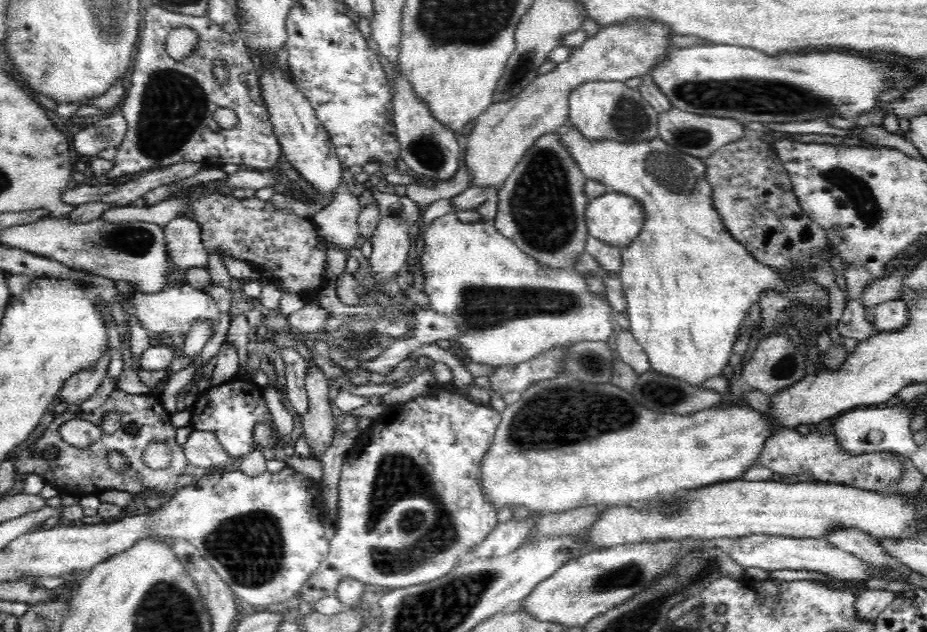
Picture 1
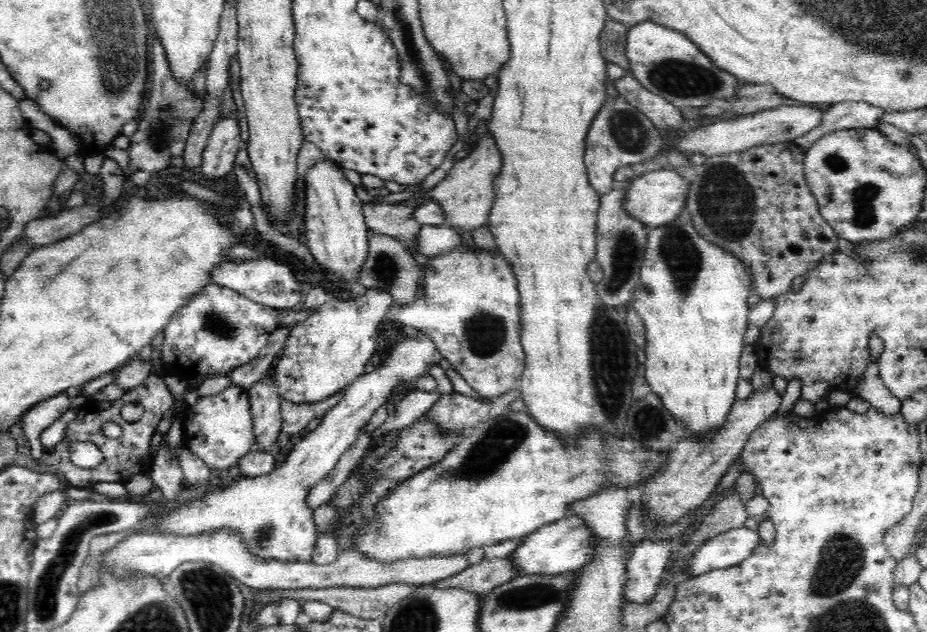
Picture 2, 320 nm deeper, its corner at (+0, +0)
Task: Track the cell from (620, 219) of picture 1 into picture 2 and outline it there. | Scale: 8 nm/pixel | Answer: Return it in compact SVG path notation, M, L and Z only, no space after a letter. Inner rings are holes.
M659 169L630 180L621 196L621 210L636 222L659 227L678 219L689 190L689 182L674 170Z

